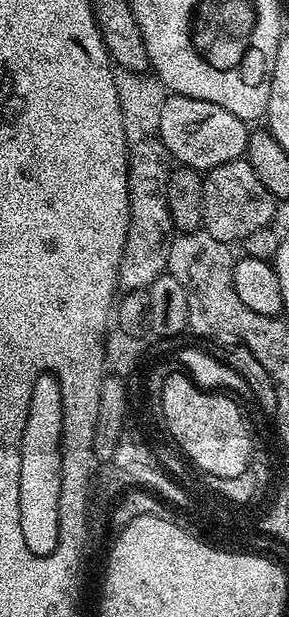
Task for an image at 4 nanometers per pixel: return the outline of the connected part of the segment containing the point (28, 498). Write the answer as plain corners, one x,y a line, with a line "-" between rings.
52,373
41,375
36,381
36,385
32,389
32,397
30,398
30,408
28,409
28,417
24,425
24,437
20,445
20,533
24,537
24,545
28,545
28,549
33,555
40,555
43,557
53,556
56,552
56,541
59,536
59,502
60,497
64,493
62,487
62,470
64,464
62,461
62,430
64,429
64,409
62,408
62,390
58,384
58,378

